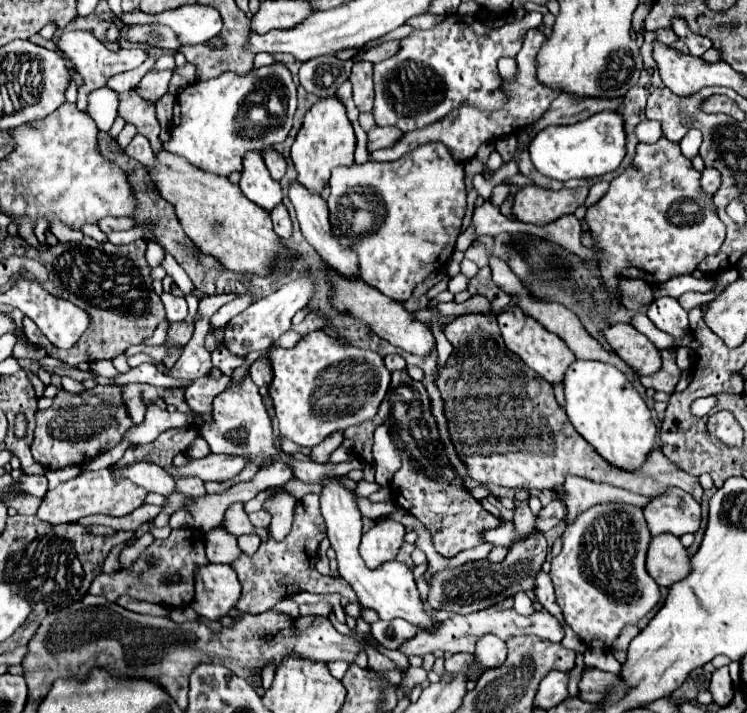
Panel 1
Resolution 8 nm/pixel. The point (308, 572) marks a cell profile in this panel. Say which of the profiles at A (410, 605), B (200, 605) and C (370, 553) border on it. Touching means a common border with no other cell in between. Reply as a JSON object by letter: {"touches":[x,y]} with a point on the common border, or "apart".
{"A":{"touches":[322,516]},"B":{"touches":[239,584]},"C":"apart"}

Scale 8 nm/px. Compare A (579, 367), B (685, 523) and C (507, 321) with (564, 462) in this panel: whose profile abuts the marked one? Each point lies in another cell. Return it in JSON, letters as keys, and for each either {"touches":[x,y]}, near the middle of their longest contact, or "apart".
{"A":{"touches":[598,452]},"B":{"touches":[679,488]},"C":{"touches":[519,355]}}

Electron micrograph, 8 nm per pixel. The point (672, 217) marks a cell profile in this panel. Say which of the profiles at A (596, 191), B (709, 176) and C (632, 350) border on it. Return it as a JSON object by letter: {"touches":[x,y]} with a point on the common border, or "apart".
{"A":{"touches":[601,197]},"B":{"touches":[702,188]},"C":"apart"}

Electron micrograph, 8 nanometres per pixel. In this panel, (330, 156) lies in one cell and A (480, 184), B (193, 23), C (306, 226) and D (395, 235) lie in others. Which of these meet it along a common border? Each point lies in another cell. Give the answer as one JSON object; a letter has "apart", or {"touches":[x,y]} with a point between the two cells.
{"A":"apart","B":"apart","C":{"touches":[307,187]},"D":{"touches":[337,167]}}

